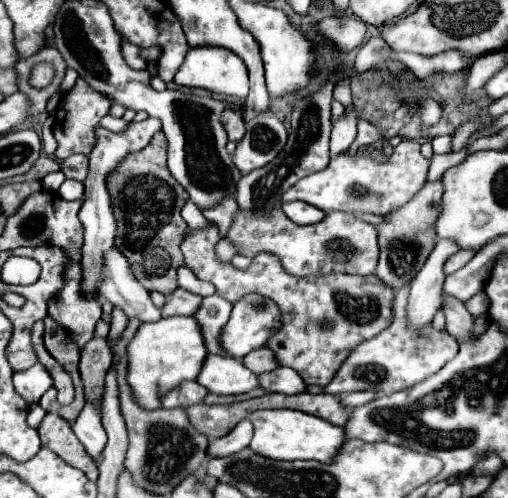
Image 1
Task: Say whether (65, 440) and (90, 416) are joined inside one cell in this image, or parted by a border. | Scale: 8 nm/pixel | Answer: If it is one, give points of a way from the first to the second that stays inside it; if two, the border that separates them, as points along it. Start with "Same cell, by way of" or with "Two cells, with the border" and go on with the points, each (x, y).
Two cells, with the border (71, 423), (72, 430), (80, 444), (84, 447), (84, 450), (94, 462), (97, 462)

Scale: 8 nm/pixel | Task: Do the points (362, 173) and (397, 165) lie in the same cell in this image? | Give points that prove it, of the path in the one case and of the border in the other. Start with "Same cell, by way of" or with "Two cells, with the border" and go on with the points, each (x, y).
Same cell, by way of (379, 168)

